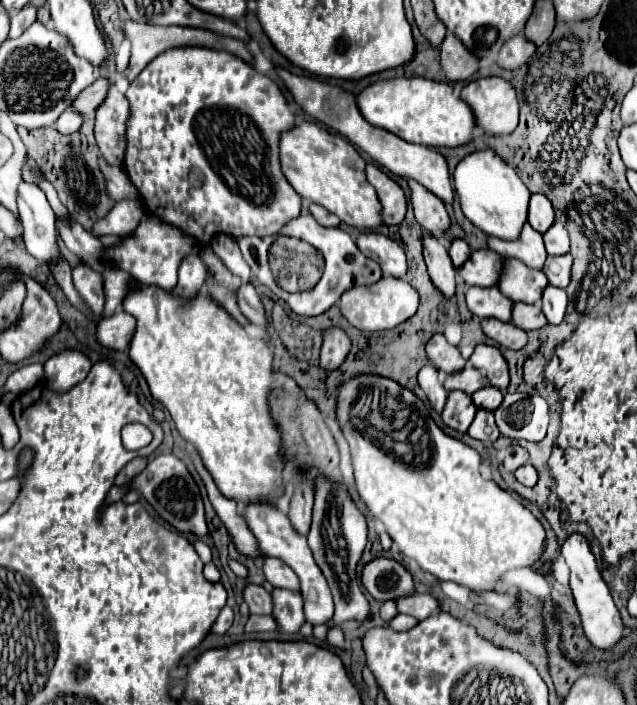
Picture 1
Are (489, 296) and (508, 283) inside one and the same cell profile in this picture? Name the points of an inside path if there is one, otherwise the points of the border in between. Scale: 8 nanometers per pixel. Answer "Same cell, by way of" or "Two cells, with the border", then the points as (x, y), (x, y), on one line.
Two cells, with the border (496, 285), (499, 288), (499, 291), (501, 291), (501, 293), (505, 295), (505, 297), (508, 297), (511, 301), (514, 302)

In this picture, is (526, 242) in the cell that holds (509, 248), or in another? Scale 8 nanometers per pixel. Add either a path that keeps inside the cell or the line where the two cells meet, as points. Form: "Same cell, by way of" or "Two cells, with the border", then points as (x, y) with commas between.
Same cell, by way of (517, 245)

